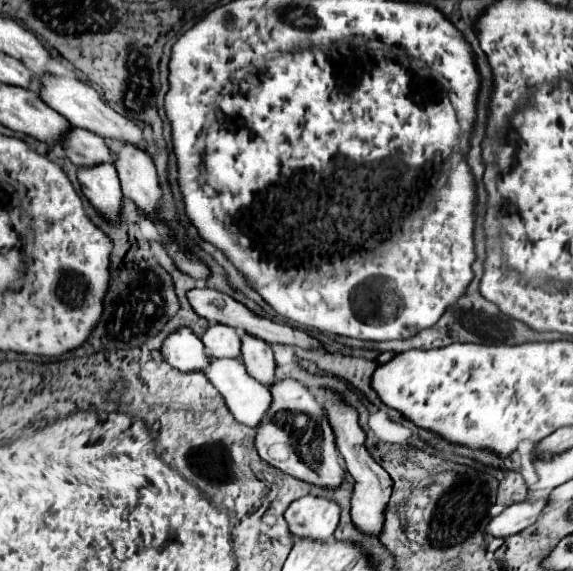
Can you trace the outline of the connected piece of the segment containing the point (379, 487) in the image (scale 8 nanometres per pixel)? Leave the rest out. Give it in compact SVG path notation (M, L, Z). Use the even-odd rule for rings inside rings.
M326 391L326 409L330 411L330 425L336 435L336 445L340 455L344 457L346 471L354 479L354 493L352 493L352 521L358 531L364 535L376 535L380 537L382 525L384 525L384 511L388 505L388 499L392 495L392 479L390 475L370 457L370 453L364 447L364 431L358 425L358 413L356 409L344 405L336 393Z

